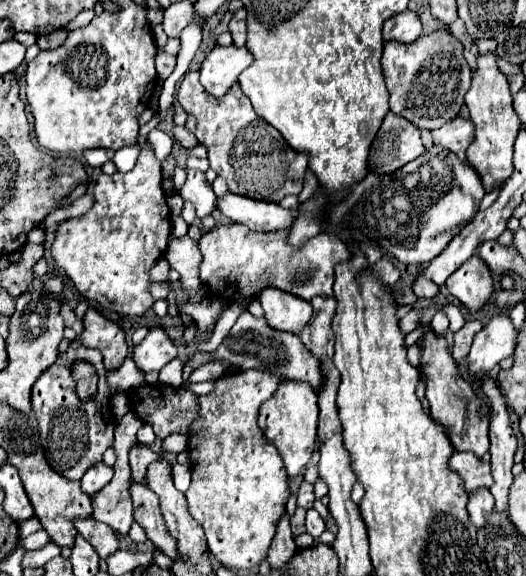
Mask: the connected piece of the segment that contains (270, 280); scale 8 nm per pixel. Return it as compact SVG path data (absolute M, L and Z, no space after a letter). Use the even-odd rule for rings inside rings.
M222 224L212 228L198 242L204 256L200 266L202 283L210 293L213 292L213 297L223 298L221 300L228 304L238 302L245 309L264 288L278 288L302 300L310 300L318 294L332 296L334 266L350 258L348 246L338 234L322 232L302 248L294 248L288 244L288 234L290 228L252 232L242 224Z

